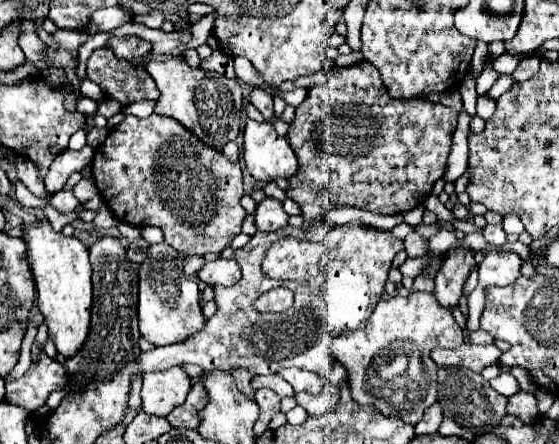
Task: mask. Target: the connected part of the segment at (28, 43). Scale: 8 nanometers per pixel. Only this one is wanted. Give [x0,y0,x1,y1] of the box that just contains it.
[19,33,51,71]

